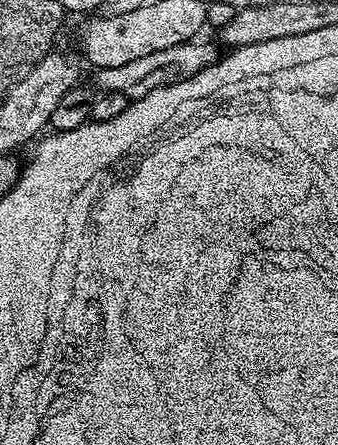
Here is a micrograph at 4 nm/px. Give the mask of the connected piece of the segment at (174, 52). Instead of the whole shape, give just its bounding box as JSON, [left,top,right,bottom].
[93,40,220,102]

